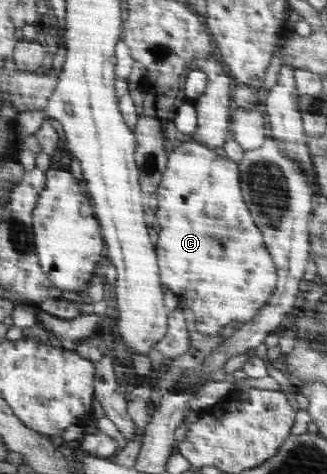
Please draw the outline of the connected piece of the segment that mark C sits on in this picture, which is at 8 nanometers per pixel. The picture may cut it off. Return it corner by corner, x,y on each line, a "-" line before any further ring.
193,140
183,142
167,156
167,165
156,193
158,209
155,211
155,222
158,229
158,262
162,262
162,264
160,264
161,282
170,292
178,296
179,301
182,301
185,306
188,306
188,308
194,312
194,316
196,316
196,326
193,330
204,337
216,337
216,335
222,333
224,327
230,325
232,322
241,321
244,324
252,321
262,309
269,305
269,299
273,296
272,292
275,292
277,288
277,265
274,266
274,262
272,262
272,258
270,258
272,255
268,254
268,250
266,250
266,246
264,246
264,240
262,240
262,234
260,234
260,230
254,226
254,219
250,214
250,209
244,202
243,194
241,193
237,162
223,156
220,151
212,150
209,146
202,143

